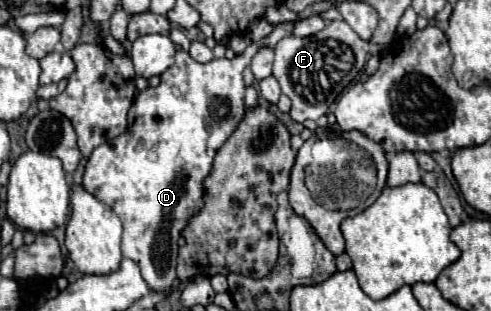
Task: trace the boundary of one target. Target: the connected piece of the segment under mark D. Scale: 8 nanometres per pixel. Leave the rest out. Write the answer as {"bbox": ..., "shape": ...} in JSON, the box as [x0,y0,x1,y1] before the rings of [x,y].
{"bbox":[82,22,292,292],"shape":[[[292,22],[280,24],[264,40],[250,44],[242,56],[236,56],[232,60],[214,58],[206,64],[192,60],[190,54],[180,48],[176,52],[176,62],[160,76],[160,86],[146,88],[134,100],[128,112],[128,130],[120,134],[116,140],[98,146],[90,154],[82,186],[86,192],[90,192],[100,202],[108,204],[120,216],[124,224],[122,254],[140,266],[142,278],[146,280],[152,292],[166,292],[172,288],[176,280],[178,238],[184,228],[184,220],[188,220],[188,212],[192,212],[192,208],[200,208],[200,196],[204,194],[204,190],[200,188],[200,180],[208,176],[208,168],[212,166],[212,156],[216,154],[216,148],[224,144],[224,140],[232,134],[232,128],[236,128],[236,124],[242,120],[246,112],[244,108],[246,84],[242,80],[242,70],[250,64],[260,44],[276,46],[278,40],[290,34],[292,34]]]}

